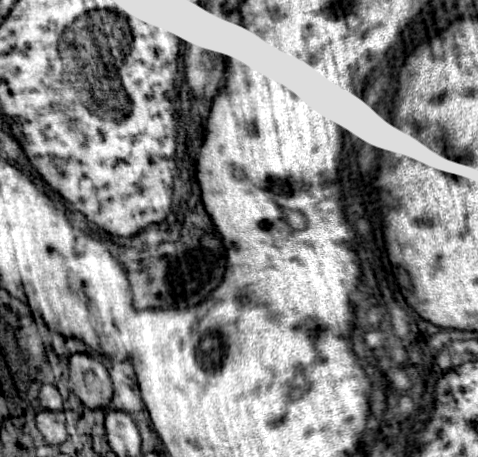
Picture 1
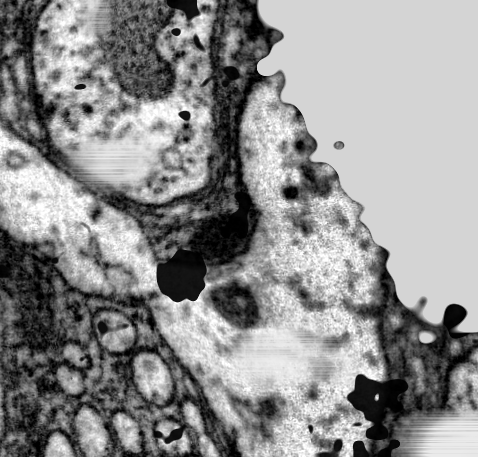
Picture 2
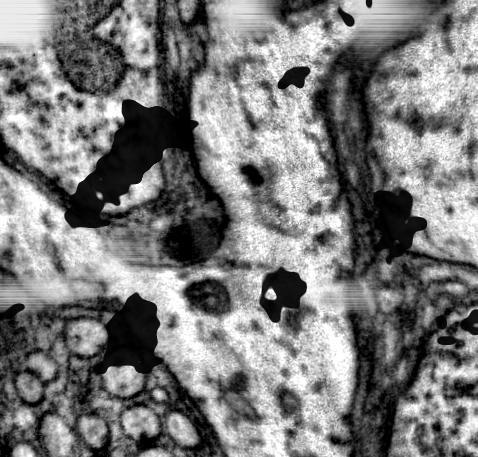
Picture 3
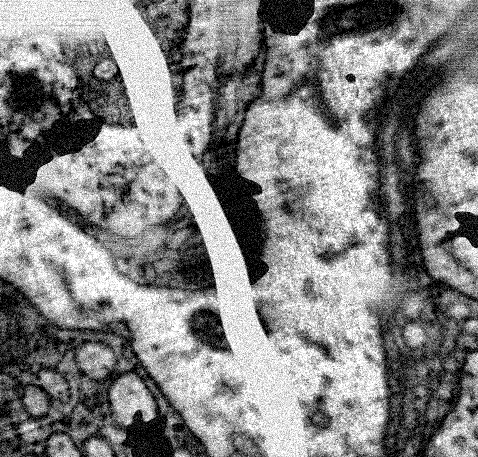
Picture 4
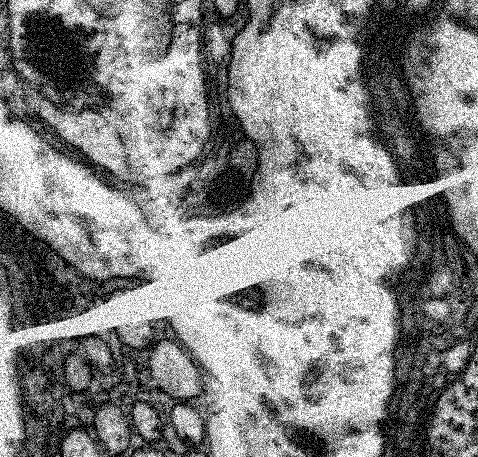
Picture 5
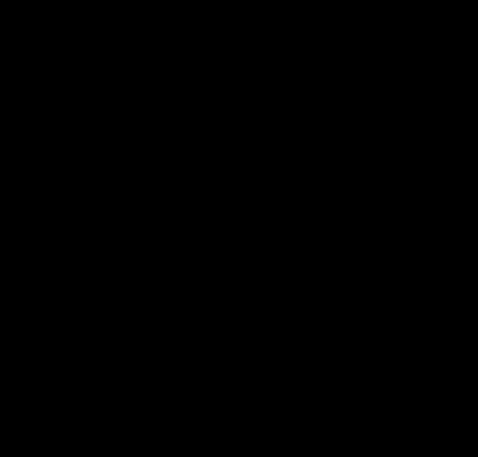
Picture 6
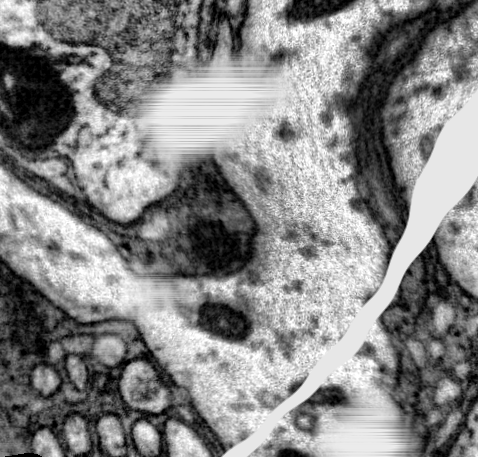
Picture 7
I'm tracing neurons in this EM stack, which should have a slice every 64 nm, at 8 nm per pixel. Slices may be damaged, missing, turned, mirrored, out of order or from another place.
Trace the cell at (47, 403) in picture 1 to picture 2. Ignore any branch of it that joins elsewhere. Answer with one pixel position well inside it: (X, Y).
(75, 355)

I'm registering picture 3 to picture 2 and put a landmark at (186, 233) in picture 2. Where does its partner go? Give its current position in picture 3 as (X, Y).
(152, 241)

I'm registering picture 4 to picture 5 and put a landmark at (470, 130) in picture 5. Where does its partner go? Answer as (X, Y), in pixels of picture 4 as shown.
(468, 187)

